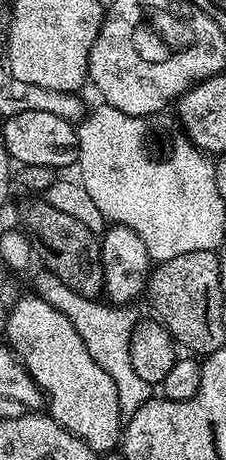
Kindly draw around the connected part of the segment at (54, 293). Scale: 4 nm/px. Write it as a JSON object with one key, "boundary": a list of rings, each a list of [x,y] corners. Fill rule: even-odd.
{"boundary":[[[44,268],[37,270],[33,278],[34,295],[46,300],[53,308],[58,308],[59,312],[63,312],[71,320],[76,332],[83,337],[91,358],[111,376],[111,380],[114,380],[116,391],[119,392],[122,415],[127,418],[134,415],[155,392],[154,387],[147,385],[145,380],[139,380],[131,363],[131,340],[136,324],[141,318],[138,307],[133,304],[108,304],[98,299],[83,297],[81,293],[68,288],[67,284],[50,270]]]}

